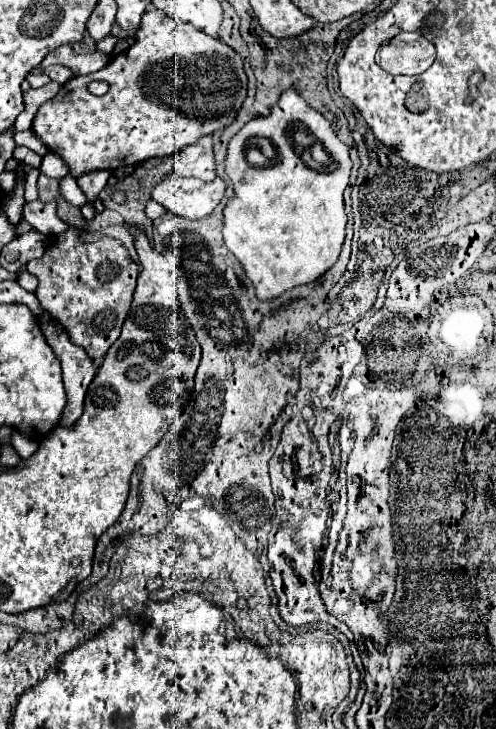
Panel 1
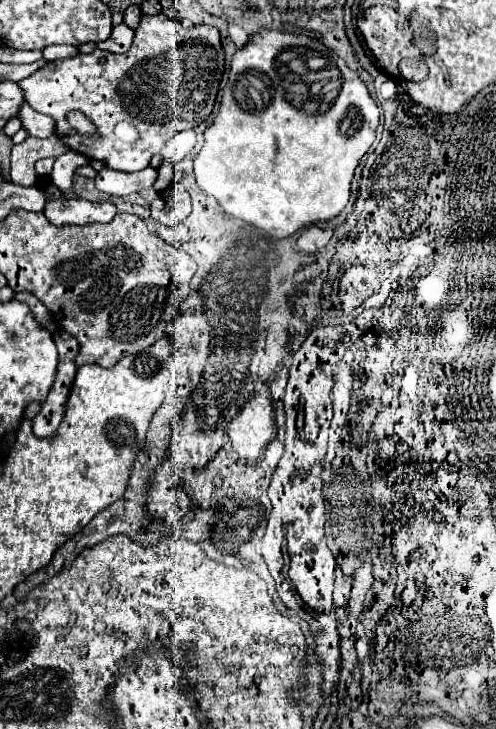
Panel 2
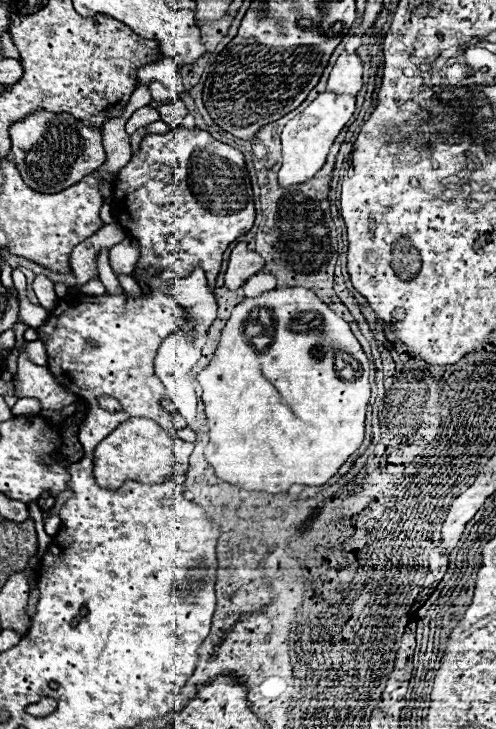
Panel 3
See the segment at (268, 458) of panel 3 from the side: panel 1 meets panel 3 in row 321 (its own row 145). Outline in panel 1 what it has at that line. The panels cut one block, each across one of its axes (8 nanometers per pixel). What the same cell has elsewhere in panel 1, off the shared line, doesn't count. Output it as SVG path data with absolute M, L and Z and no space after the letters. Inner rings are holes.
M286 90L278 104L270 110L268 116L256 118L248 122L228 144L226 156L226 174L232 180L234 198L228 200L224 208L224 242L226 248L240 260L246 278L256 288L258 300L274 300L284 292L310 284L318 280L326 270L330 270L338 256L344 242L344 226L346 226L346 212L344 212L344 188L348 186L350 178L350 156L348 148L338 140L336 132L332 130L330 122L310 108L294 90ZM252 138L266 138L276 150L278 162L274 166L250 166L246 162L246 150ZM320 144L328 156L328 162L316 162L312 158L312 148Z

